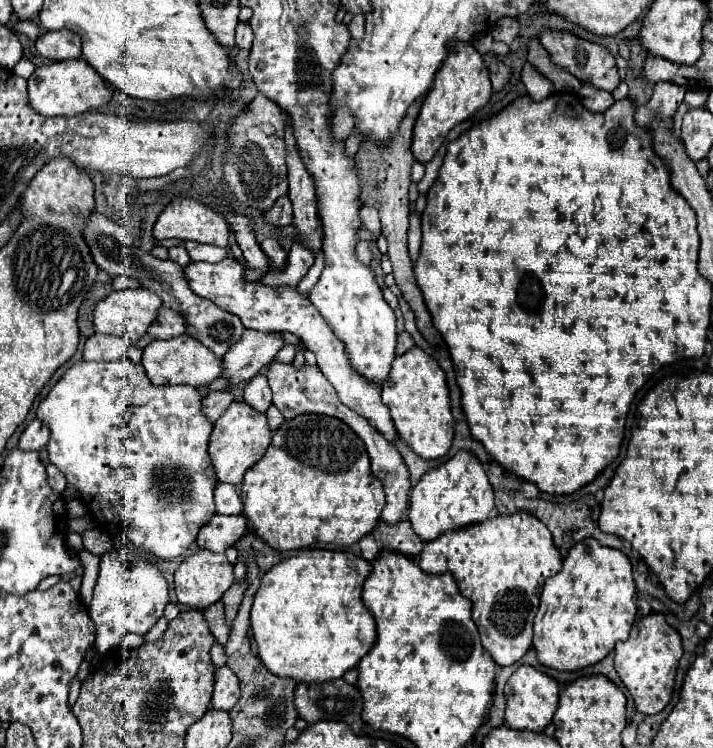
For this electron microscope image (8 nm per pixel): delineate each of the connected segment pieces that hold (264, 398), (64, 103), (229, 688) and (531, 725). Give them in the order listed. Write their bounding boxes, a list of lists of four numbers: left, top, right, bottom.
[[245,374,271,412],[27,58,111,116],[213,668,239,710],[505,664,559,732]]

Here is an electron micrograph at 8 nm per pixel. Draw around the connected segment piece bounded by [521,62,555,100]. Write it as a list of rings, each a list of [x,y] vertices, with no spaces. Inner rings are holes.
[[[525,62],[525,66],[523,66],[521,80],[523,80],[523,84],[525,84],[525,88],[533,100],[543,100],[555,92],[555,86],[551,84],[551,80],[541,76],[529,62]]]

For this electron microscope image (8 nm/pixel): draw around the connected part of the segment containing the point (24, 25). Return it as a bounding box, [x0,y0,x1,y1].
[11,20,39,40]

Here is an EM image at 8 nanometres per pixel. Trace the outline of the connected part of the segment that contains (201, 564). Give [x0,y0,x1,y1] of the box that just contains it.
[175,550,233,610]

